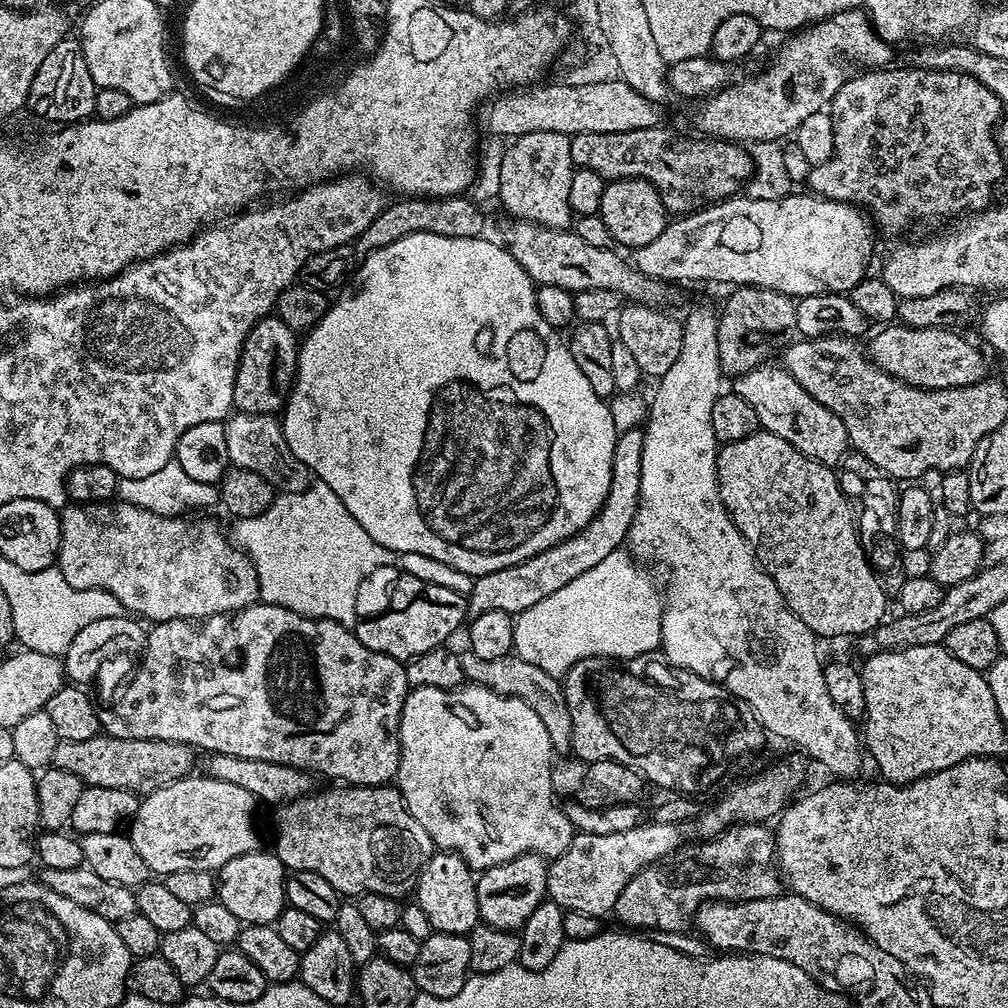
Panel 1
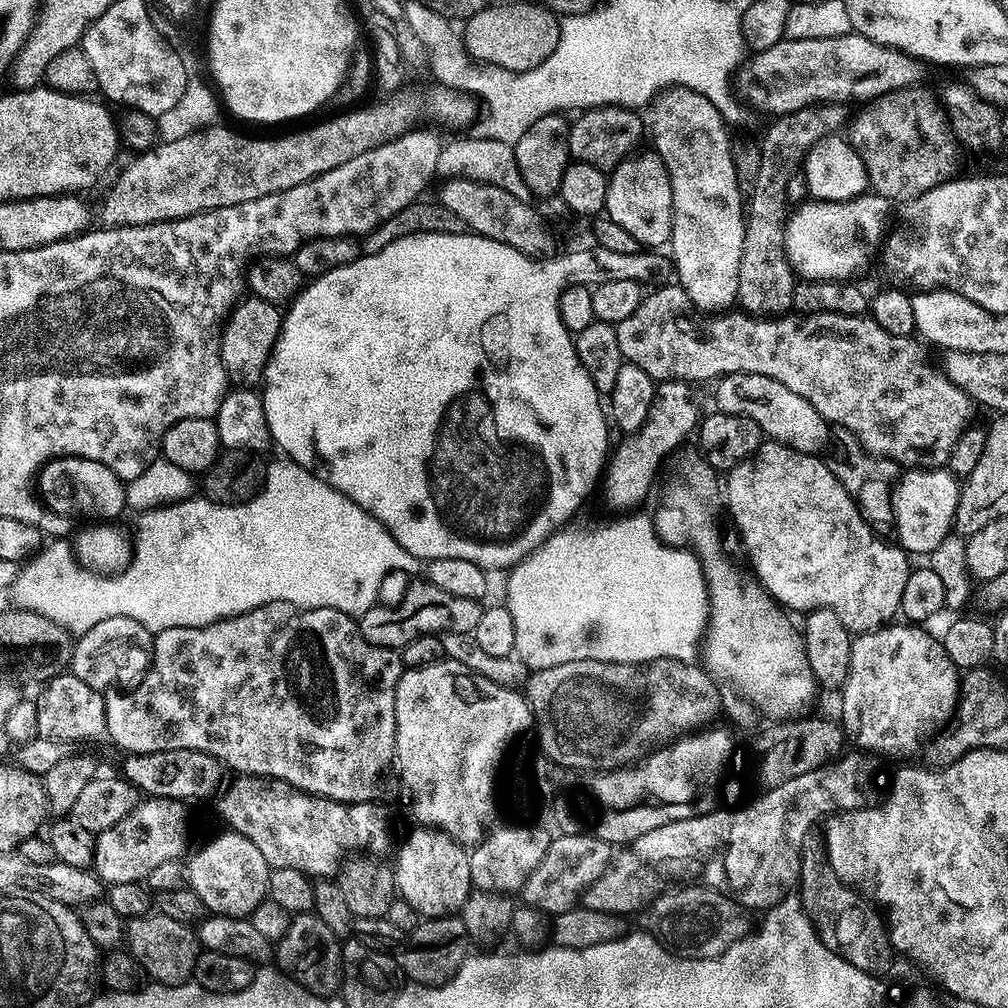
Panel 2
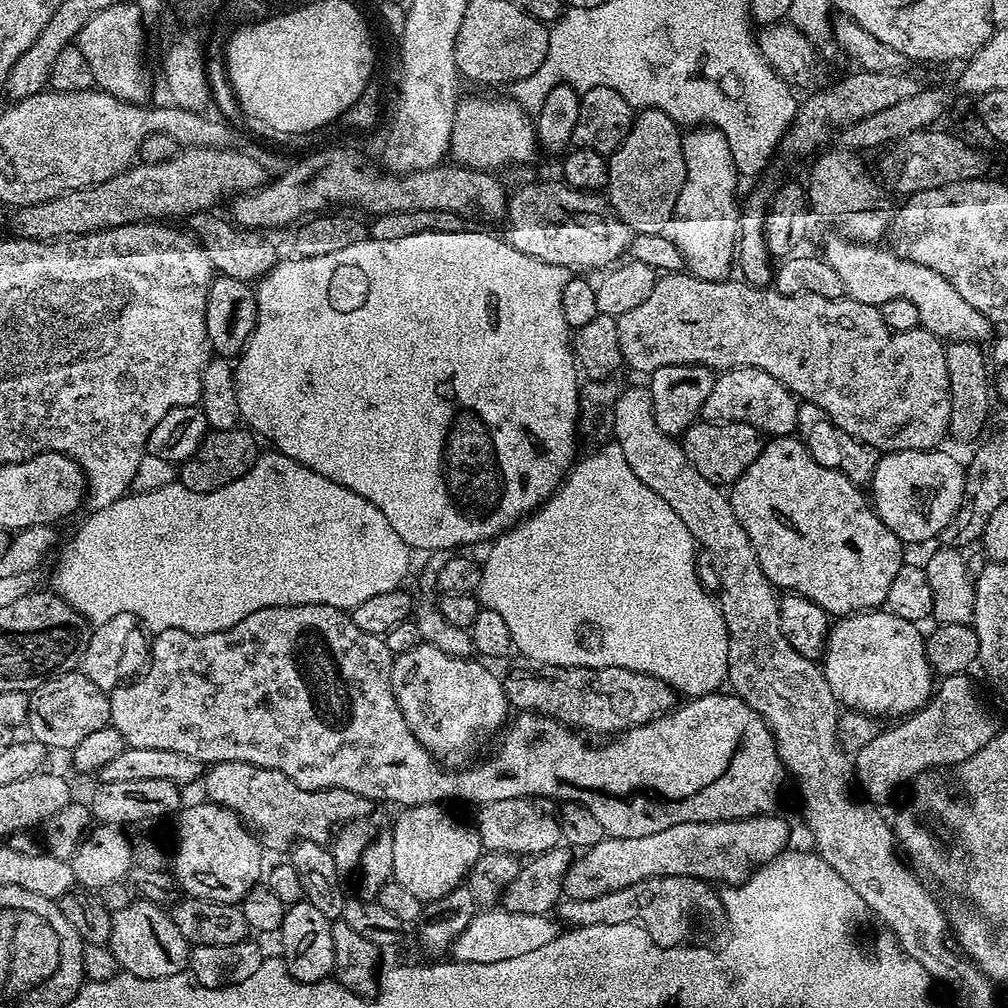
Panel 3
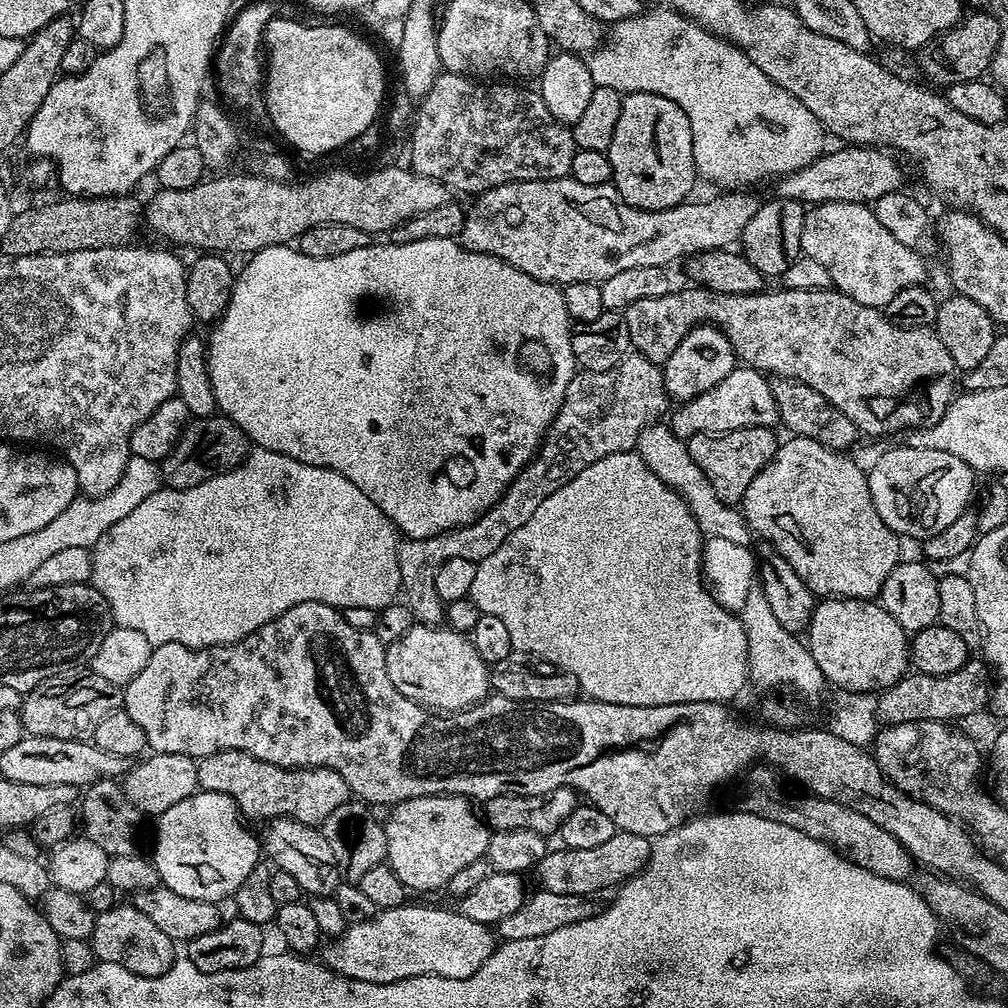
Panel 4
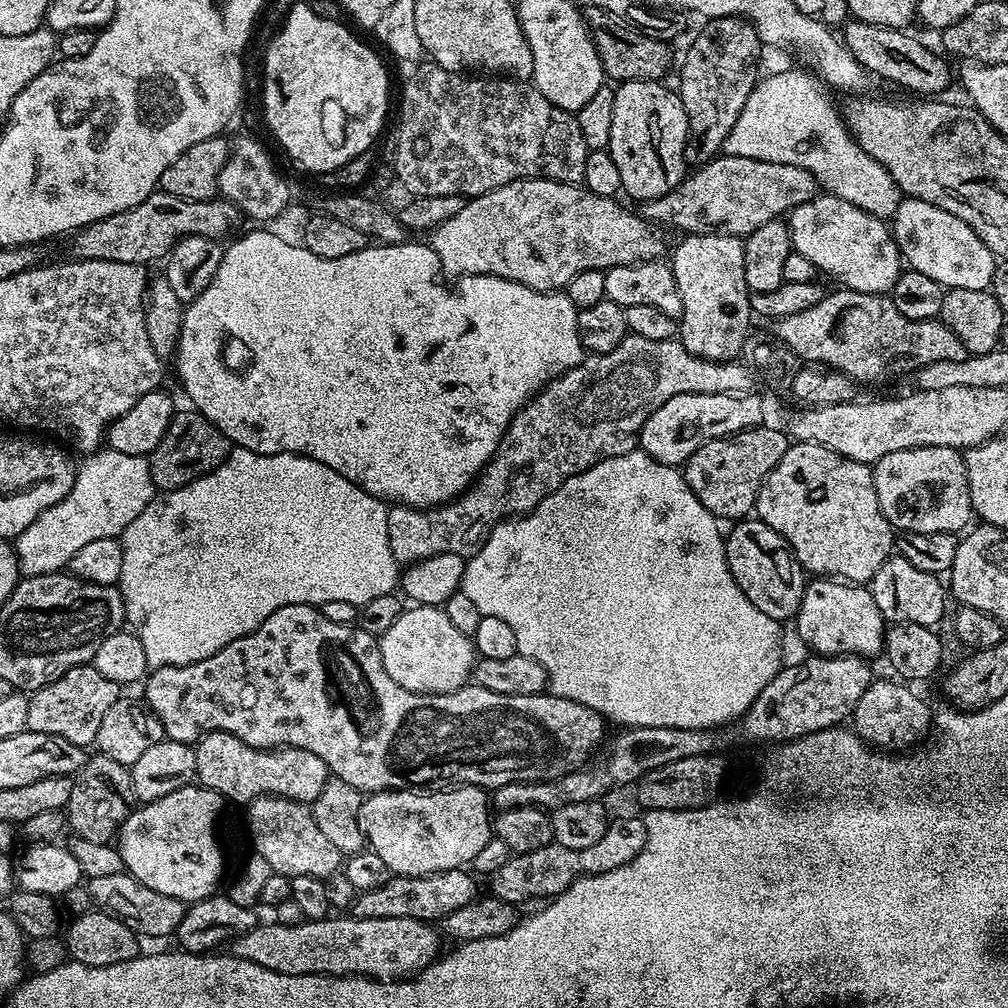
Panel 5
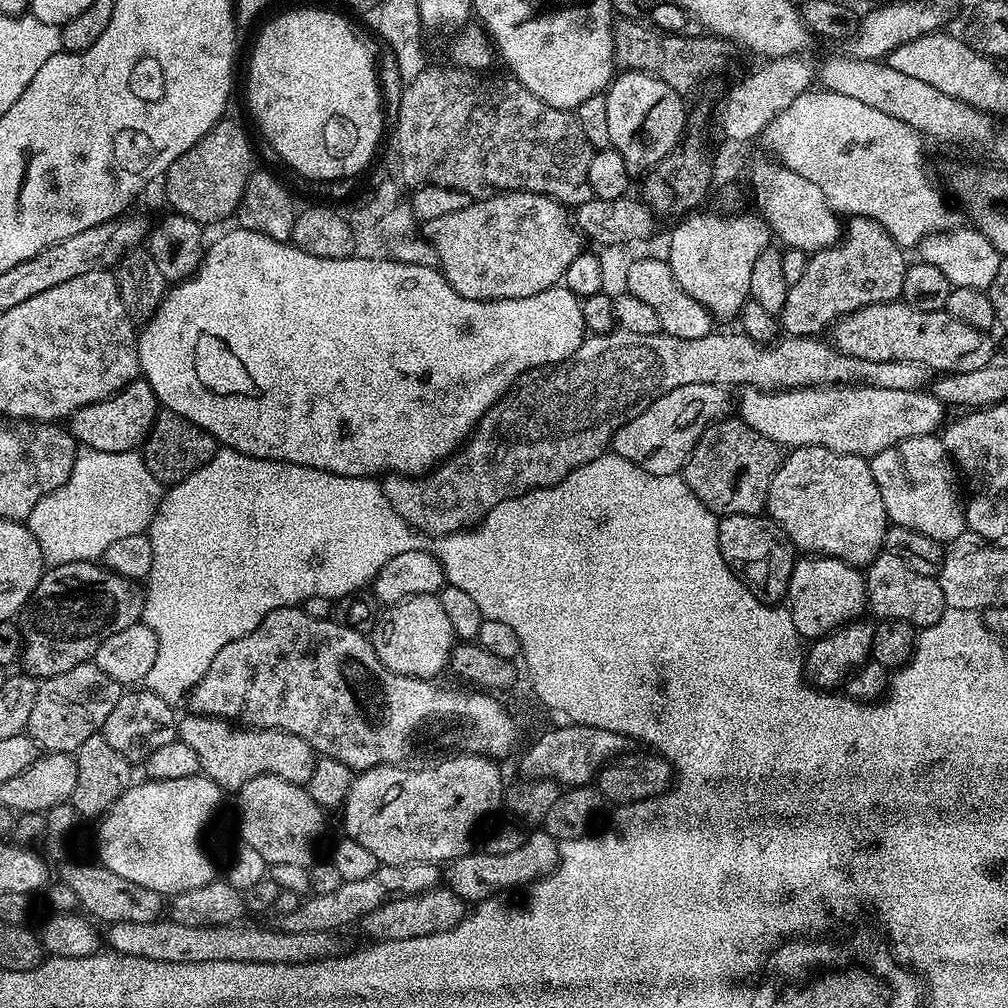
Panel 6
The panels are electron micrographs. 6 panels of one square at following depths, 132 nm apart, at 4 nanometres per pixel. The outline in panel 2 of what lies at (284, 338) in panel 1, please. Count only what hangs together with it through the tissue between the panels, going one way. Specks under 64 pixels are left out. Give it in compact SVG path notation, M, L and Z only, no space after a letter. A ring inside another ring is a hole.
M254 295L241 299L228 313L228 319L224 321L220 334L220 357L228 379L233 385L244 390L252 390L263 381L264 367L268 365L272 348L280 337L281 323L281 309Z

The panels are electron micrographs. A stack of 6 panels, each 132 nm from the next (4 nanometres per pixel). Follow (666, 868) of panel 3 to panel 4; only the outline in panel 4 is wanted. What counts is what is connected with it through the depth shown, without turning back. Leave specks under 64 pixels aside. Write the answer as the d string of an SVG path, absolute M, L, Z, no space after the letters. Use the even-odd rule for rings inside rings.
M619 830L614 834L614 838L609 838L604 845L591 848L591 850L574 850L563 846L557 849L557 852L555 850L545 852L534 869L535 875L540 875L539 887L543 891L554 894L589 898L595 897L597 895L595 892L600 892L603 888L615 889L631 880L637 872L648 865L652 855L649 837Z

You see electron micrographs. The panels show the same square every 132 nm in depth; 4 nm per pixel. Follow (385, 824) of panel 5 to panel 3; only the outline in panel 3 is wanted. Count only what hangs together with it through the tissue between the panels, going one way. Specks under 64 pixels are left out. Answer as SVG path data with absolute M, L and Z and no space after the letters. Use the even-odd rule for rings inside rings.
M440 804L404 808L396 825L390 828L394 846L393 877L422 902L437 900L461 887L482 851L479 831L471 823L463 824L444 808L447 807Z

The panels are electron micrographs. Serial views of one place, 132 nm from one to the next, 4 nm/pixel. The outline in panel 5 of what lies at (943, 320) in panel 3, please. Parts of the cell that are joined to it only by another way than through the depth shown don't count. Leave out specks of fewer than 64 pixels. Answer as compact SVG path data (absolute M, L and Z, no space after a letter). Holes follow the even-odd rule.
M818 194L810 202L802 202L802 206L787 213L786 223L794 251L810 258L817 273L837 276L847 291L883 296L891 293L894 282L898 282L902 271L900 248L892 236L891 227L881 217L871 216L869 212L863 212L858 206L837 196Z

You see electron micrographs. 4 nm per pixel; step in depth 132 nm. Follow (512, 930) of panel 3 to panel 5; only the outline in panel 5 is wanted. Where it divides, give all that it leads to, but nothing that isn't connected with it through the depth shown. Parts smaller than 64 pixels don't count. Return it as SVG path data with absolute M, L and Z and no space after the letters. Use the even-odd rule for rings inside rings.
M336 914L323 920L305 919L302 924L260 922L233 940L230 952L240 960L249 960L258 966L266 966L268 970L291 976L366 976L390 981L421 972L441 955L441 933L432 928L435 927L426 920L358 918L351 914Z

